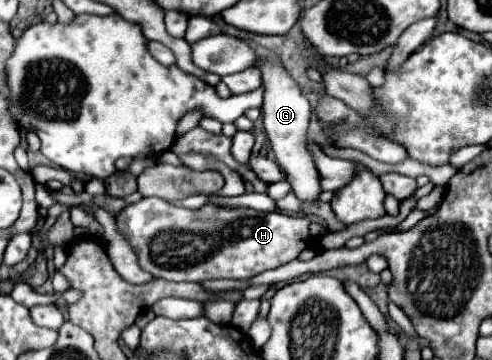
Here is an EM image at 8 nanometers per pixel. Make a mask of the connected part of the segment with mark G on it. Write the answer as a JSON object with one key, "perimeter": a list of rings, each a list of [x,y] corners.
{"perimeter":[[[265,60],[261,64],[263,72],[263,84],[265,84],[265,100],[263,100],[263,124],[265,132],[269,136],[271,148],[275,152],[275,158],[283,172],[287,174],[287,182],[291,184],[295,196],[303,202],[313,202],[317,200],[317,194],[321,192],[319,188],[319,178],[315,164],[311,160],[311,154],[307,150],[307,126],[309,126],[309,116],[311,116],[311,106],[309,102],[301,96],[297,82],[277,64]]]}

